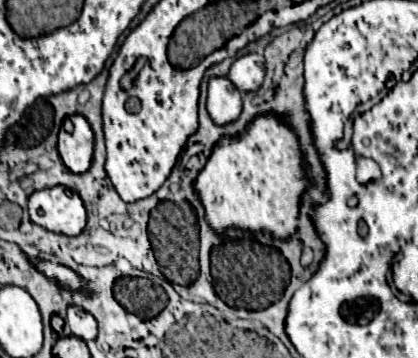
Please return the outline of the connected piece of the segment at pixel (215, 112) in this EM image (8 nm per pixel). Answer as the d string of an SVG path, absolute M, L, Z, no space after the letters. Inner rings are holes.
M214 77L208 83L208 113L216 125L228 125L242 113L242 93L228 79Z

